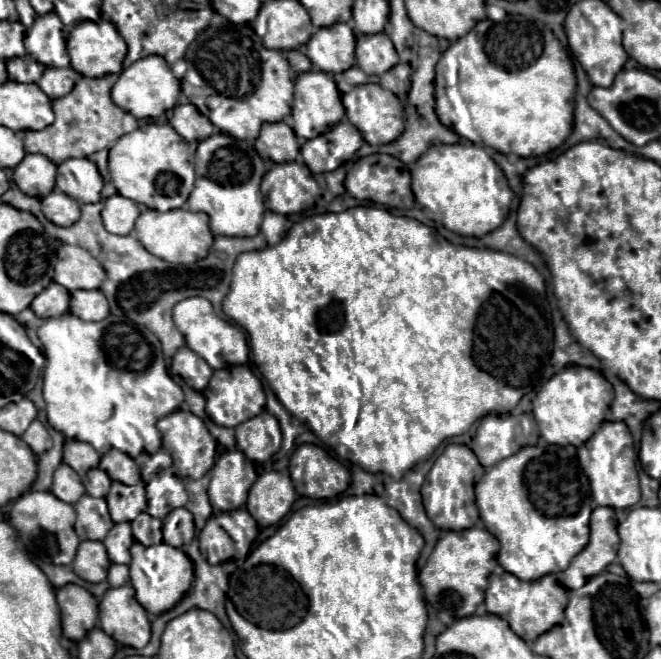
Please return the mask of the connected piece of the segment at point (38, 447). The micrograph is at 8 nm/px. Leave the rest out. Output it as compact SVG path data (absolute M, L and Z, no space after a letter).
M38 419L32 421L32 425L30 425L30 427L26 429L26 433L22 435L22 439L30 445L30 449L32 449L34 453L44 453L44 451L48 451L48 449L52 447L50 433L48 433L48 429L46 429Z

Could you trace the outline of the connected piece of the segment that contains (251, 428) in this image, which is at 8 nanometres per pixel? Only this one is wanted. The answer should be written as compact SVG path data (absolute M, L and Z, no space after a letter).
M260 413L250 421L244 421L236 427L236 443L246 457L254 463L266 463L282 443L280 425L274 415Z

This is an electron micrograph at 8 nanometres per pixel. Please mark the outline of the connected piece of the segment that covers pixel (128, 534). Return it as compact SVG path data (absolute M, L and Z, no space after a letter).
M116 523L106 535L106 551L112 563L130 563L130 545L134 543L130 523Z

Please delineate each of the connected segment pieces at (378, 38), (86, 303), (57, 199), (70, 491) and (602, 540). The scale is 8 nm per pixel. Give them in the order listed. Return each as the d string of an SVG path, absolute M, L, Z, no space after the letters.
M384 33L362 35L356 43L356 61L366 75L382 75L400 63L400 57Z
M74 291L70 313L82 317L82 321L102 321L110 315L110 307L102 291Z
M54 189L50 195L42 199L42 213L54 225L70 227L80 219L80 205L76 199Z
M62 463L54 471L54 483L52 483L50 491L64 503L76 503L84 495L84 485L82 485L78 473L74 473L74 469L70 469L70 465Z
M596 507L590 517L590 543L578 553L570 567L562 573L564 585L568 589L580 589L588 577L604 571L618 551L618 533L616 533L616 515L610 507Z

